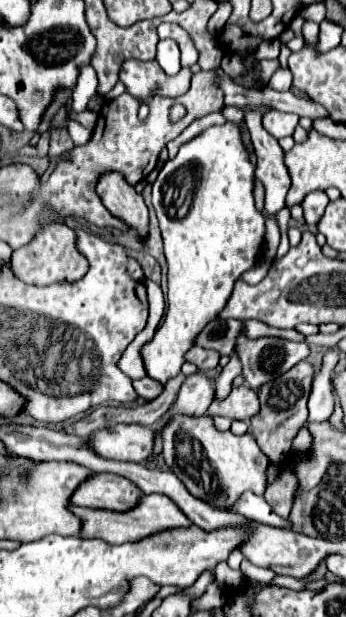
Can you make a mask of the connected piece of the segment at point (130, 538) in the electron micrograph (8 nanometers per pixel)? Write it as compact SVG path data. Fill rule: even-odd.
M150 494L142 496L138 506L128 512L110 512L110 510L90 510L90 508L72 508L74 514L82 518L82 536L84 538L102 538L112 544L124 544L124 542L140 542L140 538L148 538L152 534L158 534L160 530L172 530L172 528L188 528L192 522L182 514L182 510L162 494Z

